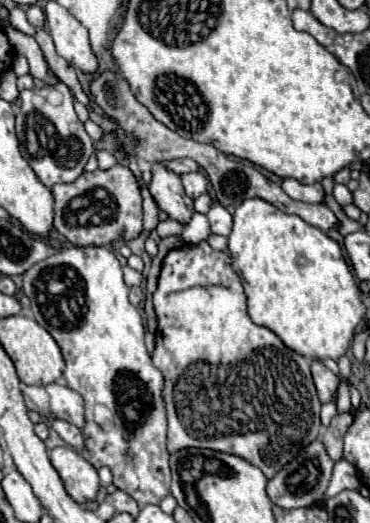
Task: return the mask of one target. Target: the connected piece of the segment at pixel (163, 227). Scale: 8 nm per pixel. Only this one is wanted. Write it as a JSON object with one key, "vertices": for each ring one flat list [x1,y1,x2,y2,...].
{"vertices":[[163,220,157,224,155,232,159,234,159,238,167,238,167,236,181,236,183,232,183,224,177,220]]}

